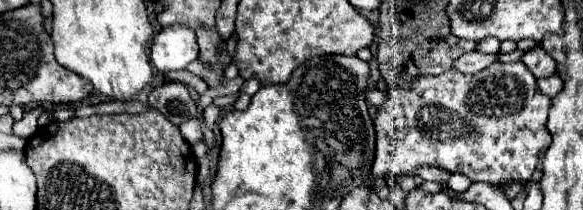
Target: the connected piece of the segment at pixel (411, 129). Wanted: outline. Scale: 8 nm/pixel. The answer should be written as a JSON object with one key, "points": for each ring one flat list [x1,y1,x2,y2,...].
{"points":[[494,62,478,74,462,74,452,68,440,76,418,76,410,88,390,86,388,102,378,108,374,120,376,158,370,178,408,174,418,166,440,166,452,174,464,174,472,182,488,182,494,186,504,186,510,180,528,182,538,166,540,152,550,144,550,136,546,138,548,108,550,98,540,94,534,74,522,62]]}

